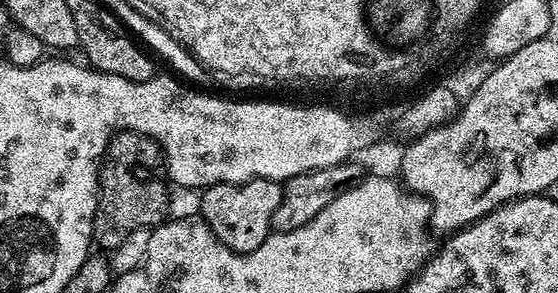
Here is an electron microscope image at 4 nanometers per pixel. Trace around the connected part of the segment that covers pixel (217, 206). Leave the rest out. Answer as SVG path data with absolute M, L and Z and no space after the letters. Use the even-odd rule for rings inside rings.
M251 178L249 182L216 182L200 195L199 217L223 246L235 254L249 254L273 233L274 208L278 208L283 191L283 185L275 178Z

